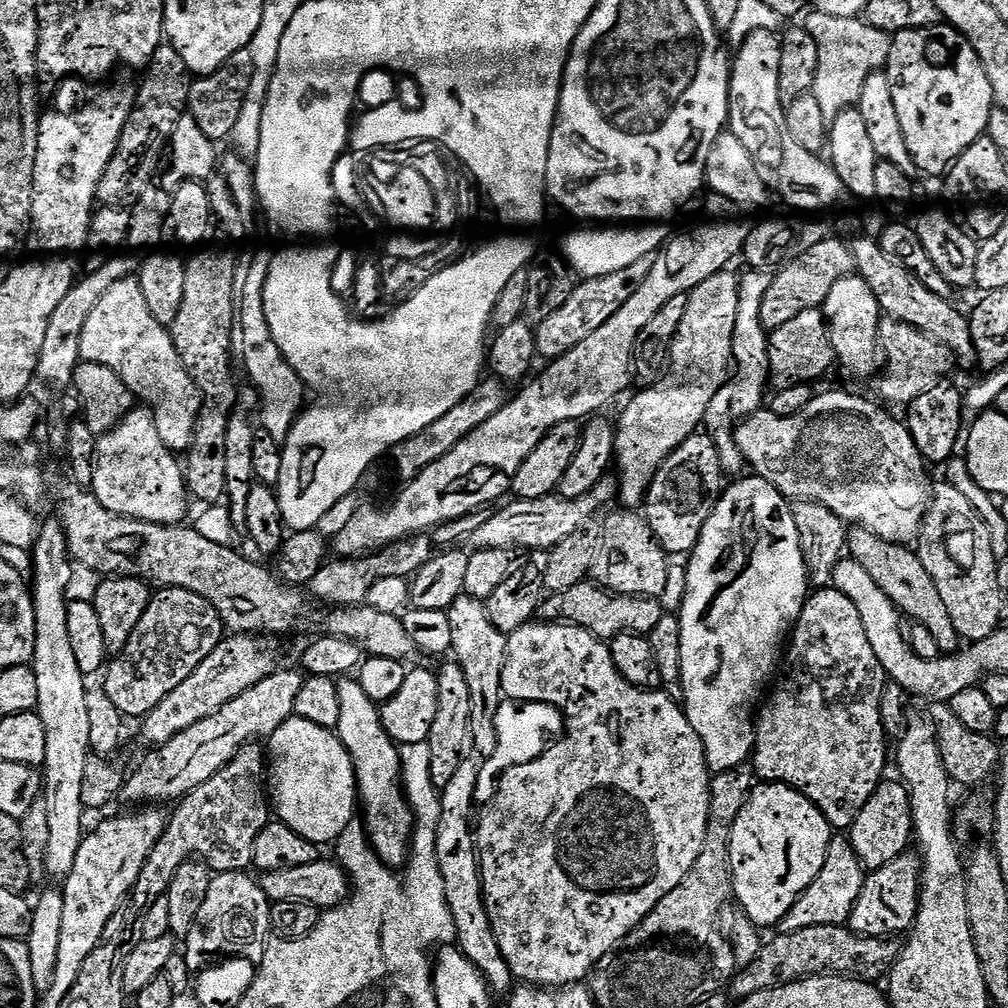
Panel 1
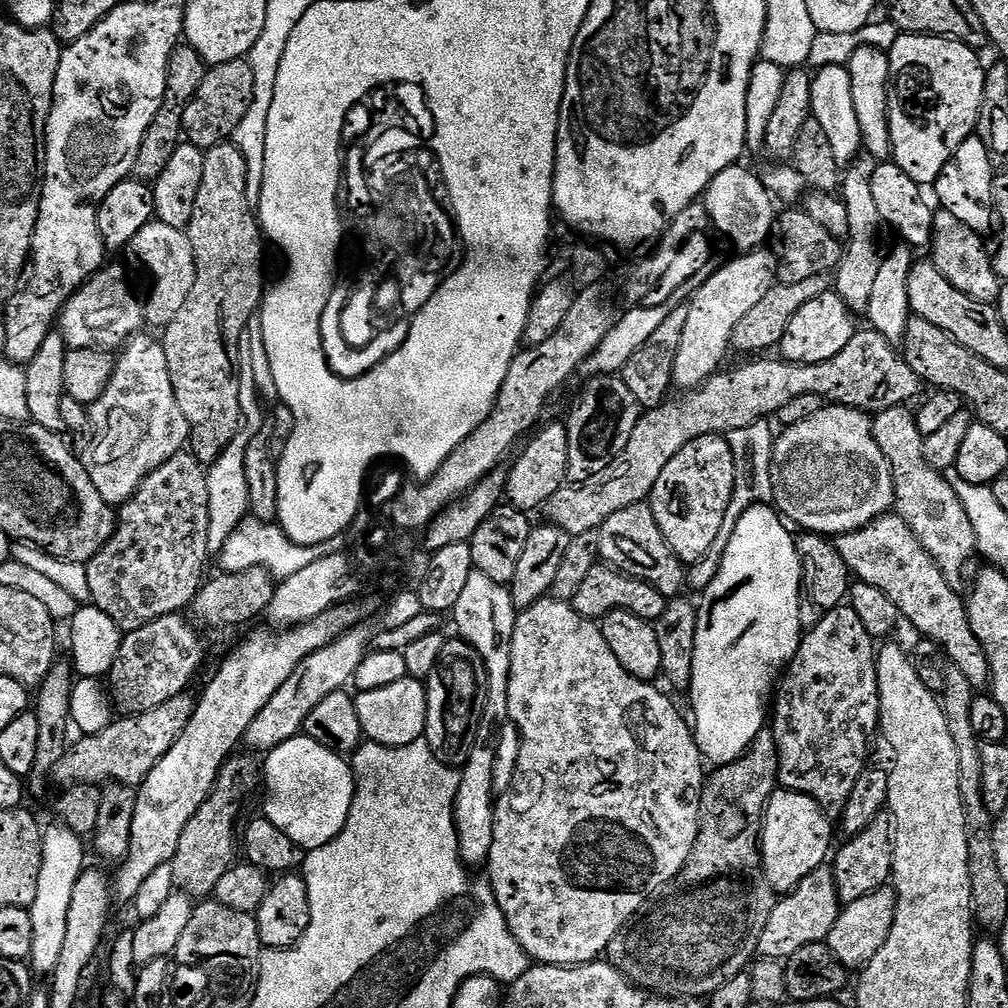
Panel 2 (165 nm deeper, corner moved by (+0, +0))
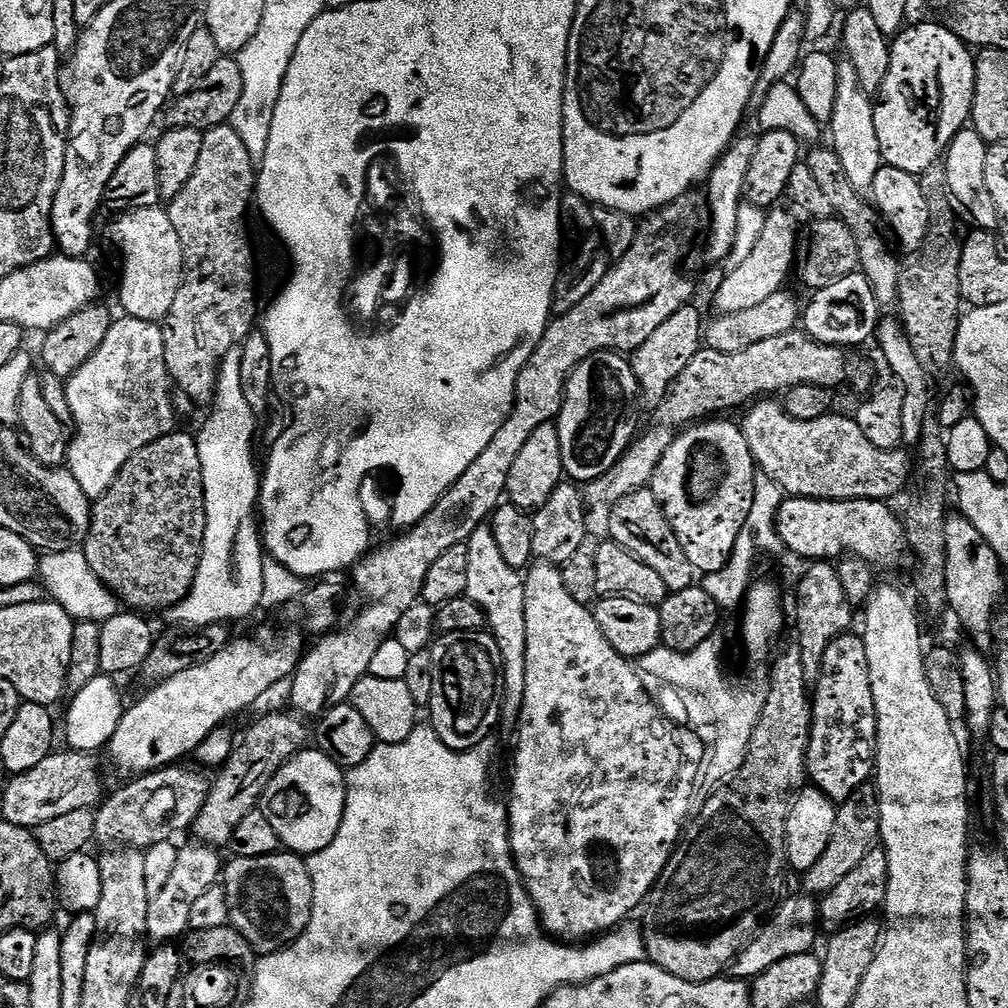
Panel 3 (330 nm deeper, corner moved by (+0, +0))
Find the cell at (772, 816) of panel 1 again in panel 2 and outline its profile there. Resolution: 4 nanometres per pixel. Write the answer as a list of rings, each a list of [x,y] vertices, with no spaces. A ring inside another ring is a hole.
[[[777,790],[773,792],[764,809],[764,826],[760,829],[760,857],[764,859],[764,873],[777,894],[792,892],[813,870],[821,867],[832,844],[832,824],[819,802],[801,792]]]

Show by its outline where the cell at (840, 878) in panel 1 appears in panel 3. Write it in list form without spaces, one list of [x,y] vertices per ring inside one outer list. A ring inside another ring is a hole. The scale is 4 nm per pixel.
[[[789,895],[769,915],[766,923],[756,933],[755,938],[740,951],[730,968],[731,975],[735,979],[751,982],[766,970],[770,970],[770,966],[774,966],[774,962],[782,962],[782,958],[794,958],[798,954],[806,954],[815,949],[820,909],[817,901],[811,895],[799,895],[792,897]]]

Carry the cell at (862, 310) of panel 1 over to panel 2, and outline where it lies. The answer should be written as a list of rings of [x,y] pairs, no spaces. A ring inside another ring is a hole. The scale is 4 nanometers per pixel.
[[[871,163],[859,164],[849,167],[842,176],[842,189],[844,188],[842,203],[848,215],[846,227],[848,227],[849,234],[852,235],[852,241],[846,244],[840,262],[834,269],[834,277],[836,276],[834,291],[852,310],[856,310],[856,308],[867,309],[868,300],[872,297],[874,290],[874,278],[880,276],[882,263],[881,255],[876,254],[876,235],[879,234],[880,228],[882,229],[882,221],[878,214],[878,206],[874,202],[873,165]]]

